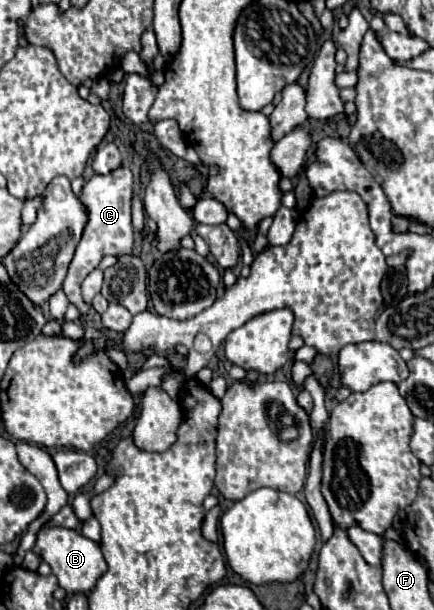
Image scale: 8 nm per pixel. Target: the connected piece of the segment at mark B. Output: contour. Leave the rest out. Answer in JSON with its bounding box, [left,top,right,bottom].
[35,528,107,594]

